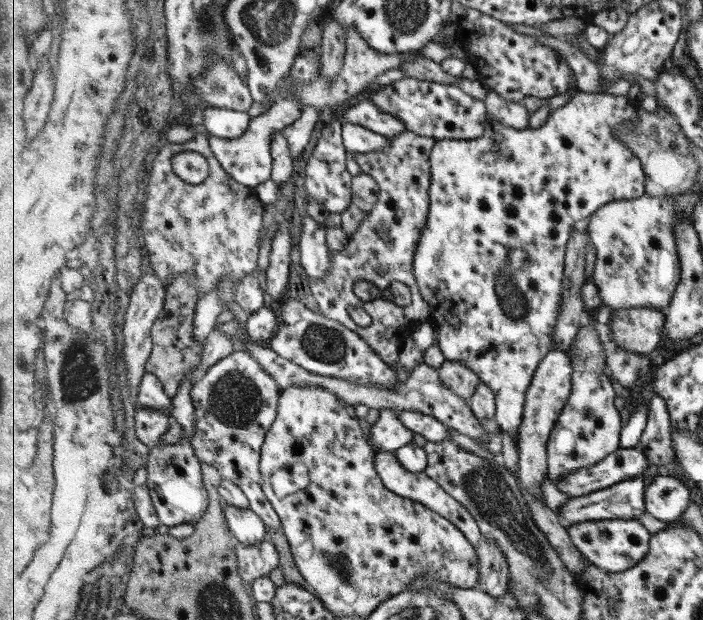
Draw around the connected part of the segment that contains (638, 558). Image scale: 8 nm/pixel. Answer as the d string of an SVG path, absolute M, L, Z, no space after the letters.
M607 519L581 522L569 526L567 532L572 544L578 549L581 556L585 556L593 564L597 564L605 572L616 573L634 567L646 558L650 551L652 534L650 529L640 519Z

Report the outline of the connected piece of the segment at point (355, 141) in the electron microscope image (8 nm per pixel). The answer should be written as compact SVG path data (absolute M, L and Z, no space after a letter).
M350 122L343 123L342 137L345 149L347 149L349 154L380 151L391 146L391 138L383 134L377 134L359 124L351 124Z

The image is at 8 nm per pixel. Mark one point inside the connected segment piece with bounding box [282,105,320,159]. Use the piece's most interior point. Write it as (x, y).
(298, 135)

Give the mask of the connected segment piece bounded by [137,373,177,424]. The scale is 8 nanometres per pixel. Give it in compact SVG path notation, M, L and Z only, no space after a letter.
M146 373L143 376L141 385L137 388L137 402L140 407L151 407L165 412L169 416L170 424L177 423L171 413L171 397L155 374Z

